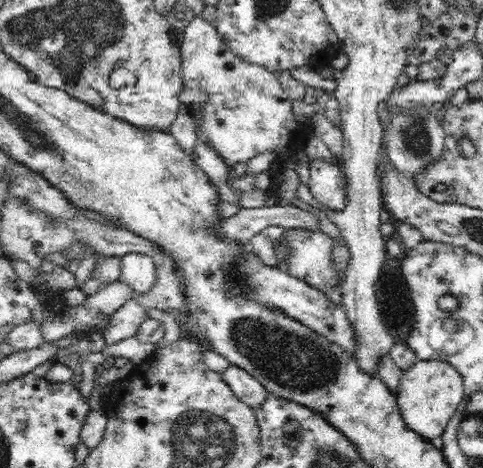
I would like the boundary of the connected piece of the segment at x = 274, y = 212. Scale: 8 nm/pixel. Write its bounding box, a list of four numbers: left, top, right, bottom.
[225,205,319,244]

